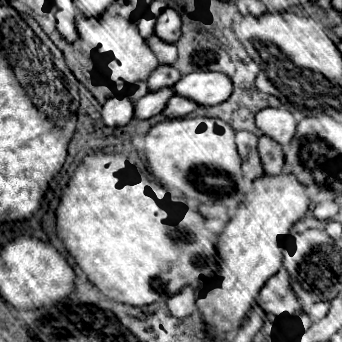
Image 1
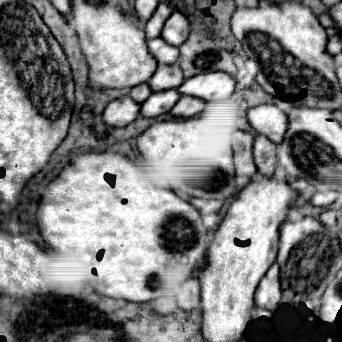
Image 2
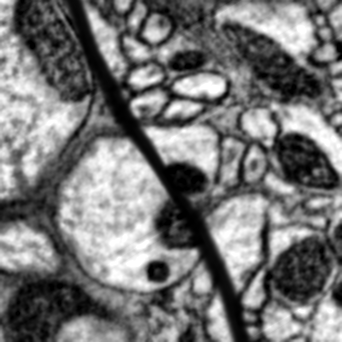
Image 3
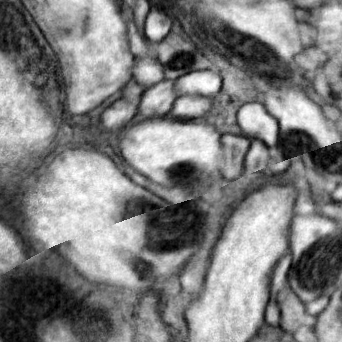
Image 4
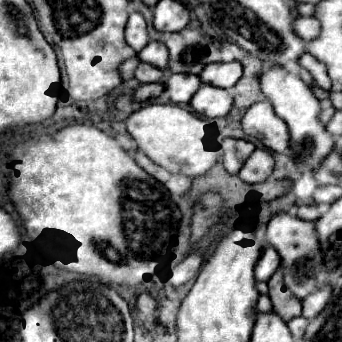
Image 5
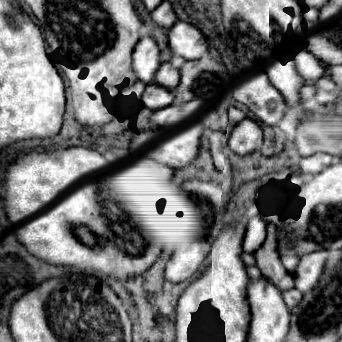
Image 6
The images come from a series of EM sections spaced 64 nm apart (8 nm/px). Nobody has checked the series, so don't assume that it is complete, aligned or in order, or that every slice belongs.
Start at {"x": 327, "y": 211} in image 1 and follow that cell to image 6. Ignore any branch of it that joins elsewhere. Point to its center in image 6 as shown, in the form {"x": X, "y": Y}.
{"x": 315, "y": 164}

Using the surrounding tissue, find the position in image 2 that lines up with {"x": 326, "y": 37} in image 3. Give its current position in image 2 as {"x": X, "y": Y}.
{"x": 323, "y": 33}

